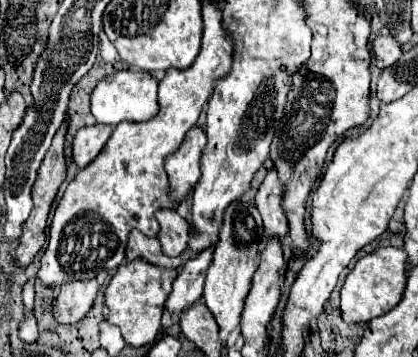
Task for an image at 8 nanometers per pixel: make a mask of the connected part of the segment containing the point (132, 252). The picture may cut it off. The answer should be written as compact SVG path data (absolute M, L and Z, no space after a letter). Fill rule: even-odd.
M133 230L129 236L129 244L127 244L127 258L125 260L145 260L153 266L161 266L161 268L179 268L183 266L189 258L197 256L197 252L189 252L185 250L181 256L177 258L169 258L161 252L161 244L157 238L147 238L145 234L141 234L139 230Z

